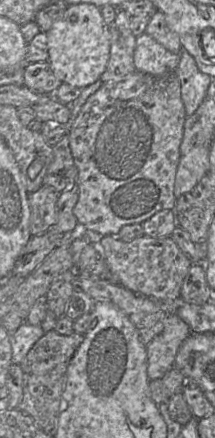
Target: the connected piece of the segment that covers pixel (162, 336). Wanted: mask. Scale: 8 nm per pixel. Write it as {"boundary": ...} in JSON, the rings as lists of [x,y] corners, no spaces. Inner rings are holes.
{"boundary":[[[167,314],[162,331],[146,346],[150,380],[161,379],[173,367],[181,344],[190,334],[184,320],[176,314]]]}

